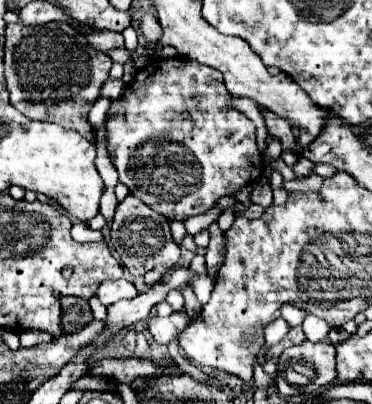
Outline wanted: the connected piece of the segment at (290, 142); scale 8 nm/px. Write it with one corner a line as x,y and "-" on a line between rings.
259,105
259,111
261,111
263,119
265,119
267,133
269,133
271,137
279,139
283,149
297,149
297,141
295,141
295,137
293,137
293,133
291,133
289,121
277,117
273,111
269,111
269,109
265,109
265,107
261,107
261,105

